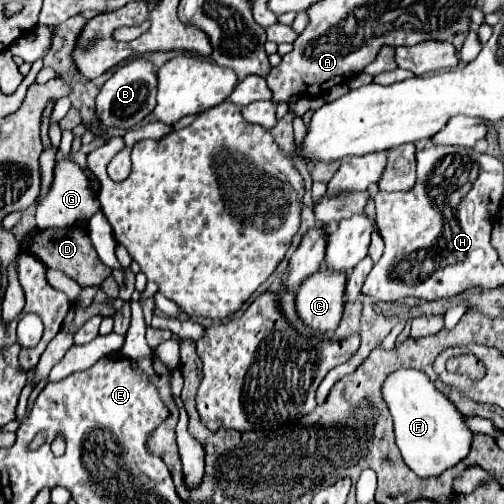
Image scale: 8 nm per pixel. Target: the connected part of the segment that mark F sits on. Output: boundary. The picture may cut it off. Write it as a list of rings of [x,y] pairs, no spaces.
[[[398,368],[382,384],[382,398],[394,418],[396,444],[404,462],[420,476],[438,476],[460,462],[470,450],[472,432],[466,428],[462,414],[420,370]]]

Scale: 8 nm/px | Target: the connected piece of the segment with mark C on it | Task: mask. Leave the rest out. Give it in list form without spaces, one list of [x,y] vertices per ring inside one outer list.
[[[320,268],[312,274],[296,294],[298,318],[318,336],[334,332],[342,320],[346,276]]]

